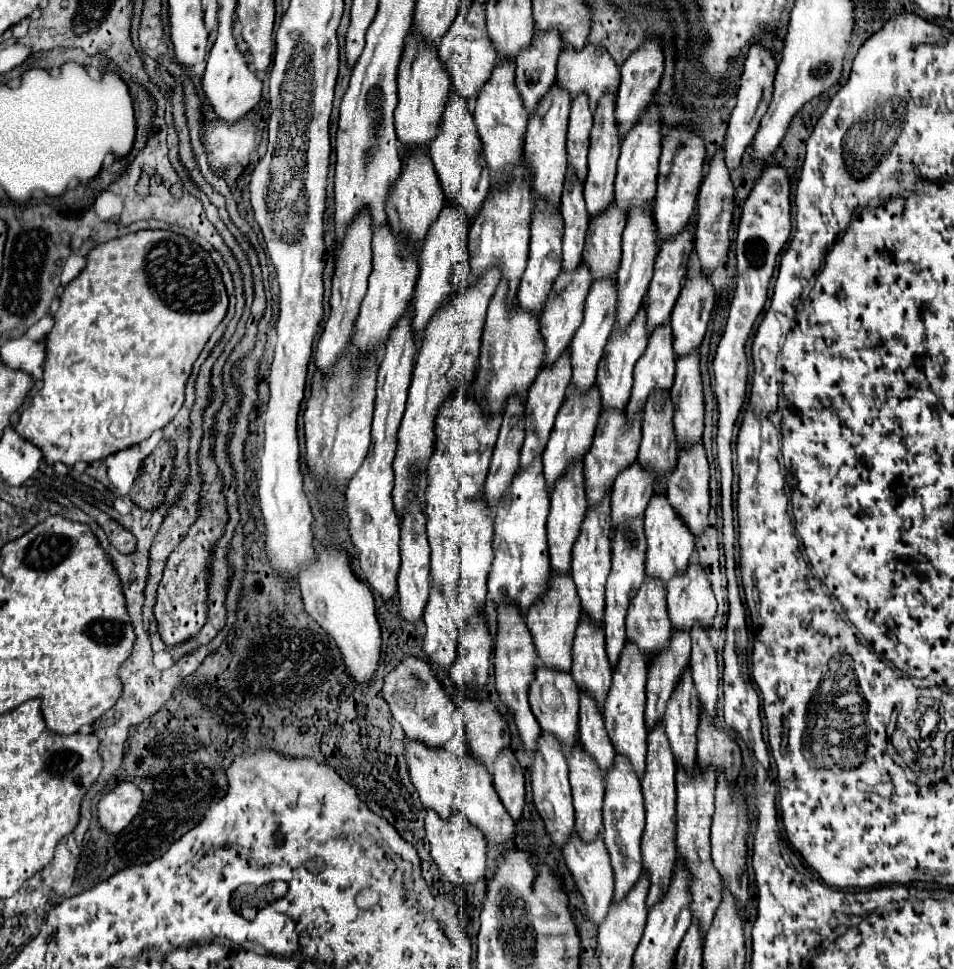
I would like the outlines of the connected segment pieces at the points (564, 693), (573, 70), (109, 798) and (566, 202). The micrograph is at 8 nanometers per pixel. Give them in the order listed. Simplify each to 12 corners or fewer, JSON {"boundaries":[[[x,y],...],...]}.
{"boundaries":[[[542,664],[530,708],[562,746],[578,742],[580,692]],[[564,48],[556,84],[590,110],[616,96],[620,70],[604,48]],[[118,784],[98,802],[98,824],[112,834],[138,814],[142,792]],[[568,170],[564,218],[562,272],[578,268],[588,212],[584,188]]]}

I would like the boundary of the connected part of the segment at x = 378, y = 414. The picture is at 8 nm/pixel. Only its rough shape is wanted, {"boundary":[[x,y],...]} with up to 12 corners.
{"boundary":[[408,312],[378,368],[372,444],[346,488],[362,580],[398,594],[392,462],[416,344]]}

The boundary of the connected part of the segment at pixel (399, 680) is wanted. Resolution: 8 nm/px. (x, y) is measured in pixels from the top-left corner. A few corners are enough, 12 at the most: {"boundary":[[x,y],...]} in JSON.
{"boundary":[[424,658],[386,676],[408,740],[444,748],[454,704]]}

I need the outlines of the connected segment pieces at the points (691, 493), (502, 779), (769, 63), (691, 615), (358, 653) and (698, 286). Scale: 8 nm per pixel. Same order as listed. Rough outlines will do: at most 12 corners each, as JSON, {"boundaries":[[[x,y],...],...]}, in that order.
{"boundaries":[[[680,452],[666,498],[700,538],[708,528],[708,460]],[[510,748],[498,756],[492,780],[500,802],[518,822],[524,772]],[[754,44],[724,138],[724,162],[740,166],[772,98],[774,56]],[[698,562],[666,590],[672,630],[710,630],[716,598]],[[318,550],[300,578],[306,612],[344,672],[370,684],[380,660],[372,592],[348,556]],[[688,278],[672,310],[674,354],[700,348],[712,282]]]}

